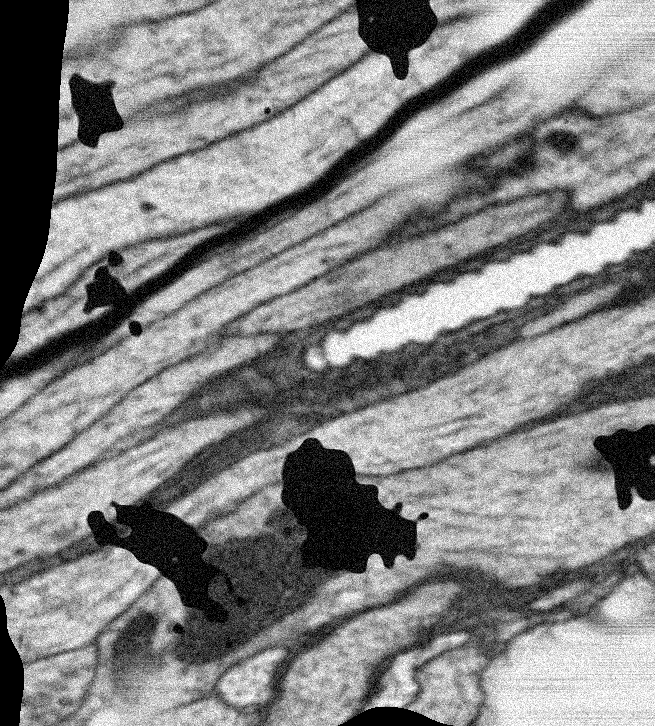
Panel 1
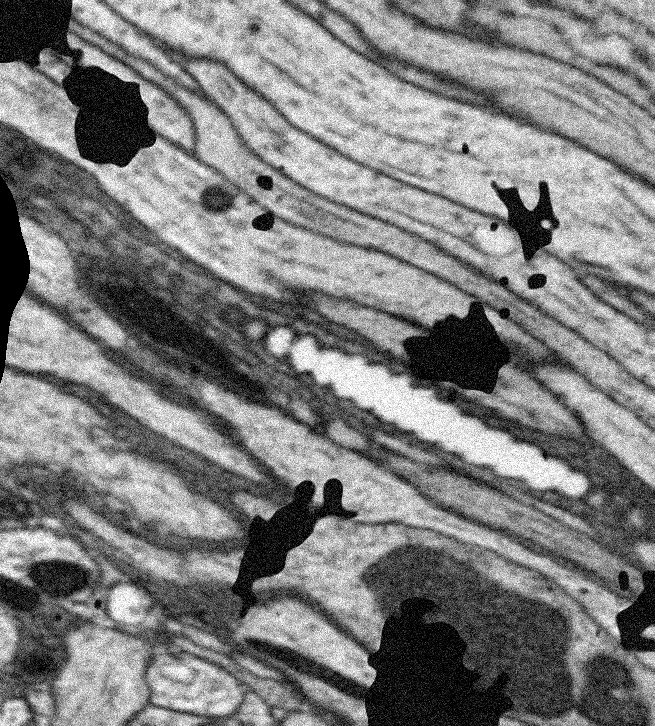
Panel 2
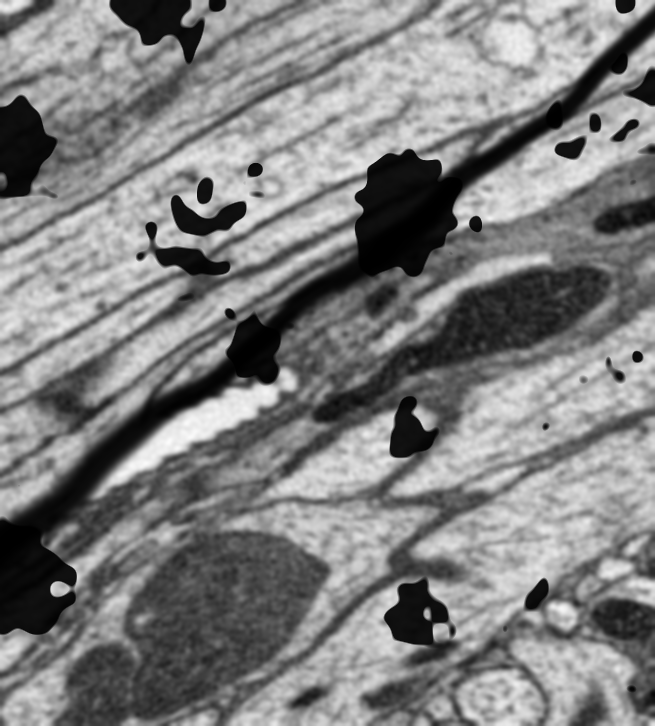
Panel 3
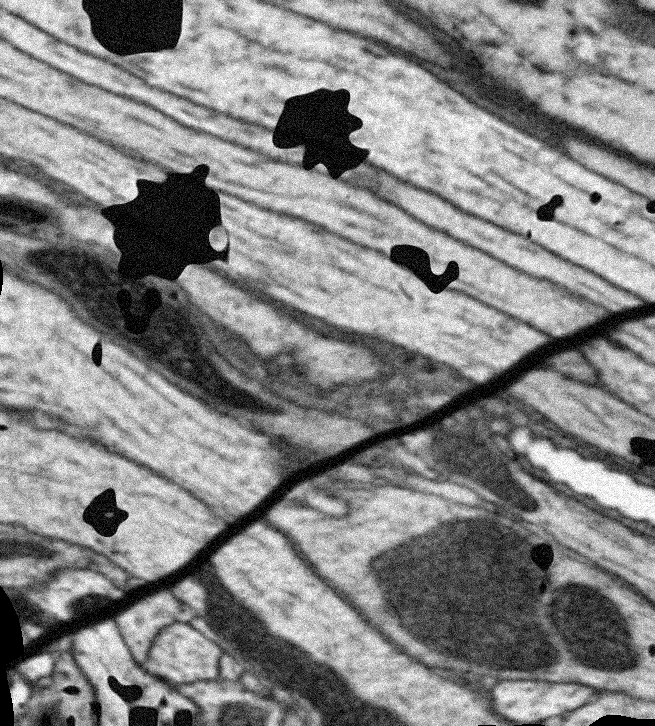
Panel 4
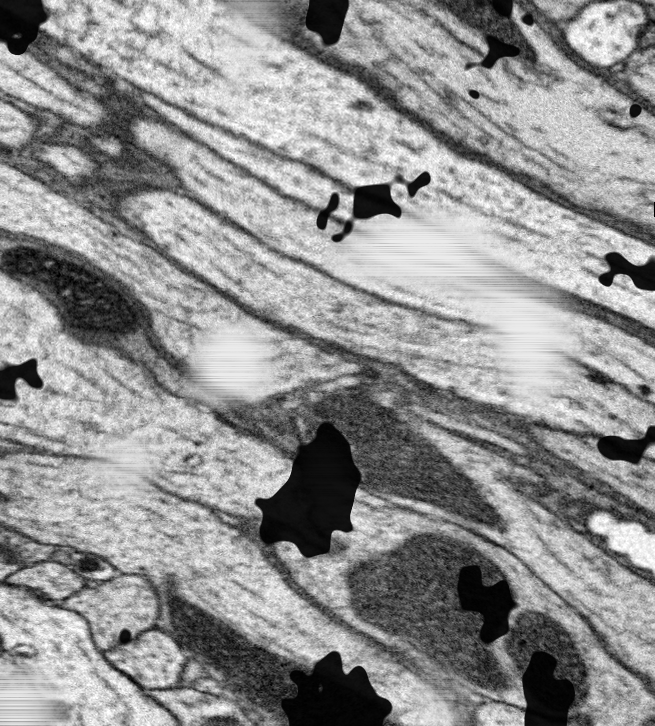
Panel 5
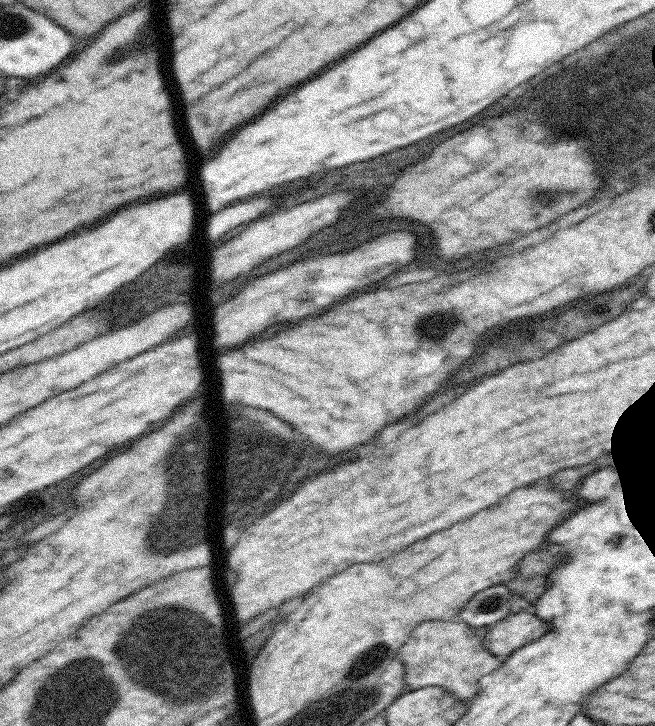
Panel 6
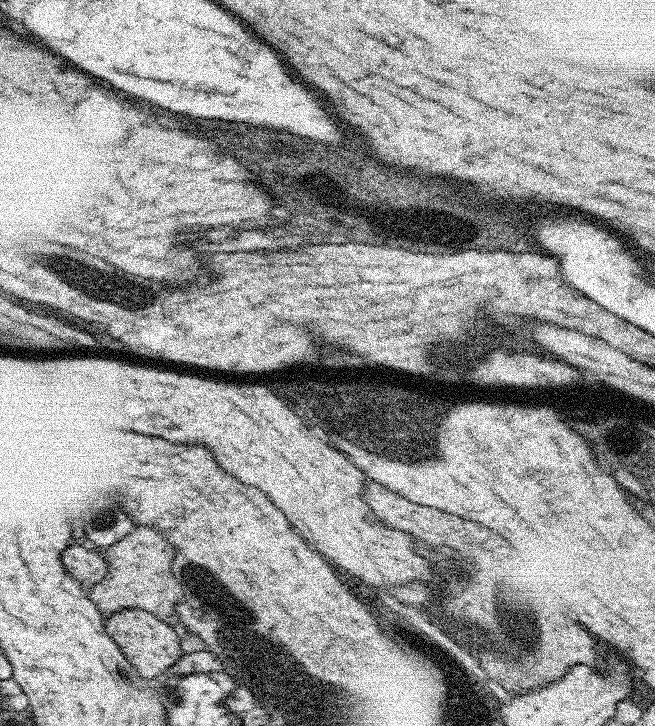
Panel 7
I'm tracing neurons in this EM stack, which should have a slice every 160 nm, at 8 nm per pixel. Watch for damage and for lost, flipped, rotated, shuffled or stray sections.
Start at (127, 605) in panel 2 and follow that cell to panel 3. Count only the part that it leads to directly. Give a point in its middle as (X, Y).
(563, 614)

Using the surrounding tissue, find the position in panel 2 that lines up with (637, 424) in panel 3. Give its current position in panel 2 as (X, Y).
(69, 392)

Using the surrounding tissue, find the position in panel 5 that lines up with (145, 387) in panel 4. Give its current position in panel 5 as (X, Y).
(109, 389)

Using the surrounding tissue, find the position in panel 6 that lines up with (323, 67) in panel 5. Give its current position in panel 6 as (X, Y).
(240, 121)

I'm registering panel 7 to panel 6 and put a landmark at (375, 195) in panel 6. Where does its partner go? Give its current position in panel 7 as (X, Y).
(197, 163)

